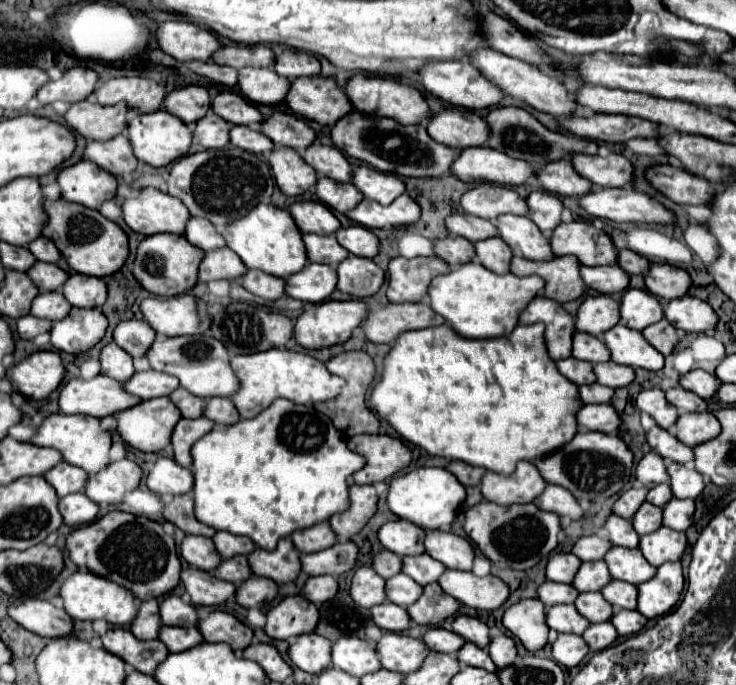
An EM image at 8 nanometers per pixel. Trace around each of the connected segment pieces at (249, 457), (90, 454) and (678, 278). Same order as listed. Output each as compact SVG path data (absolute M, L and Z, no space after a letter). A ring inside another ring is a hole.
M286 399L274 401L268 409L264 409L264 413L260 413L254 419L242 419L242 421L226 427L226 429L212 429L208 435L198 439L194 443L194 447L192 447L192 457L194 457L194 465L192 465L192 471L194 471L194 491L192 493L194 493L194 501L196 501L198 521L202 521L202 523L206 523L208 527L214 527L214 529L222 529L222 531L230 531L234 535L250 537L260 549L274 551L282 537L288 537L288 535L292 535L298 529L308 529L312 525L328 521L332 515L346 511L350 507L350 497L348 497L348 487L350 485L348 485L348 479L366 465L366 459L362 455L350 451L344 439L346 437L334 427L334 423L326 415L316 411L312 405L296 405L296 403L286 401Z
M64 413L50 415L40 425L40 429L38 429L36 437L32 439L32 443L40 445L40 447L54 447L54 449L58 449L66 463L82 467L86 473L92 473L92 475L110 465L108 451L112 447L112 435L110 435L110 431L100 427L100 419L96 419L96 417L64 415Z
M654 263L644 277L648 291L666 301L684 297L692 285L692 277L688 271L668 263Z

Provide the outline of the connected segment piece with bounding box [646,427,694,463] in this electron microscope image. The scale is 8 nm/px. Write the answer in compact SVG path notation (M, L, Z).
M662 427L650 429L646 439L648 439L652 451L662 455L664 459L670 459L670 461L676 461L676 463L688 463L688 461L694 459L692 447L680 443L670 431L666 431Z

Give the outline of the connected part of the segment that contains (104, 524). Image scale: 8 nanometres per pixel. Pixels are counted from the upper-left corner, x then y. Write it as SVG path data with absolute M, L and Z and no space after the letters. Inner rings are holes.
M112 511L106 517L70 533L66 549L80 569L124 585L140 601L162 597L180 583L180 557L174 537L164 531L160 521L150 521L148 517Z

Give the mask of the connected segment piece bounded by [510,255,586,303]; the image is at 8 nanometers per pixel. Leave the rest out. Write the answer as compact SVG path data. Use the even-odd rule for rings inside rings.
M572 255L554 257L552 261L530 261L522 257L514 257L510 263L510 271L514 275L538 275L546 281L544 297L554 299L558 303L574 301L584 295L586 285L580 275L580 261Z

